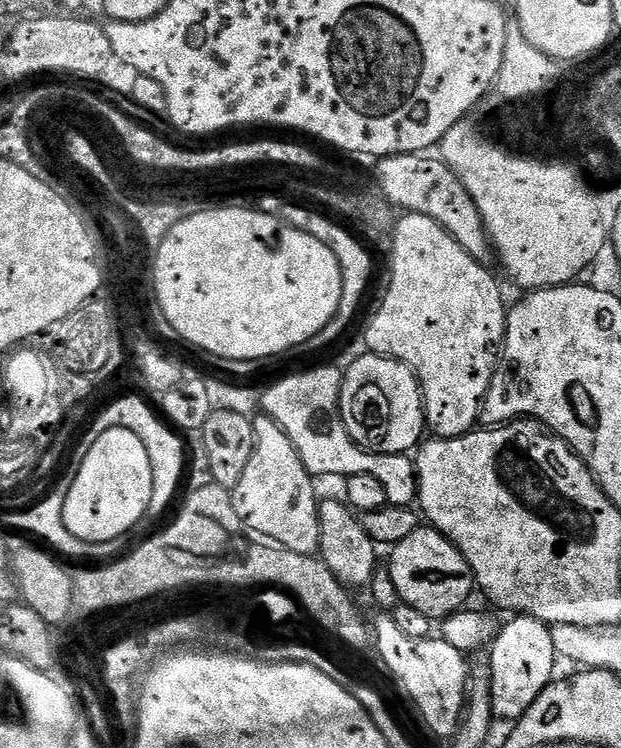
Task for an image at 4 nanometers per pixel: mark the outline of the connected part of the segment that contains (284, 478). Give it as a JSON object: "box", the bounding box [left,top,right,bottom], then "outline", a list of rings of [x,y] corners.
{"box":[231,415,320,555],"outline":[[[257,415],[252,420],[255,448],[245,470],[238,479],[236,488],[231,490],[232,505],[247,531],[273,544],[279,544],[286,550],[294,550],[294,554],[313,555],[317,551],[320,539],[316,523],[318,522],[318,495],[313,477],[309,476],[306,466],[302,466],[302,458],[294,450],[290,438],[268,416]]]}

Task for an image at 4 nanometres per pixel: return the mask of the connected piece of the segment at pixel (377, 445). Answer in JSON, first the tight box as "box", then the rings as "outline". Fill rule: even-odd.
{"box":[340,355,426,453],"outline":[[[363,355],[349,366],[348,372],[346,368],[340,382],[342,422],[350,438],[354,438],[354,442],[368,452],[411,453],[426,436],[420,382],[398,360],[392,360],[389,356]]]}

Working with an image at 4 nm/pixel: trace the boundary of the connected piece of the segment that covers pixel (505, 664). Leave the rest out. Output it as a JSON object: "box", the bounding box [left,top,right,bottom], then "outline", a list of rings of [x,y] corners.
{"box":[490,615,554,721],"outline":[[[513,615],[508,625],[501,627],[490,645],[490,675],[492,678],[492,715],[497,721],[521,720],[534,702],[553,683],[554,638],[552,628],[533,616]]]}

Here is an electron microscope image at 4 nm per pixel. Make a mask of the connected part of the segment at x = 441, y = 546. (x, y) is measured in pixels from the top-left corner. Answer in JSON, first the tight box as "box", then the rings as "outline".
{"box":[390,526,474,622],"outline":[[[421,526],[414,534],[410,534],[410,538],[395,545],[391,552],[390,571],[394,578],[394,586],[398,586],[398,594],[403,603],[414,606],[414,610],[422,610],[422,614],[426,614],[433,622],[443,622],[446,617],[461,611],[467,605],[464,603],[471,598],[472,592],[474,593],[472,568],[466,562],[464,555],[441,532],[437,532],[431,526]]]}

